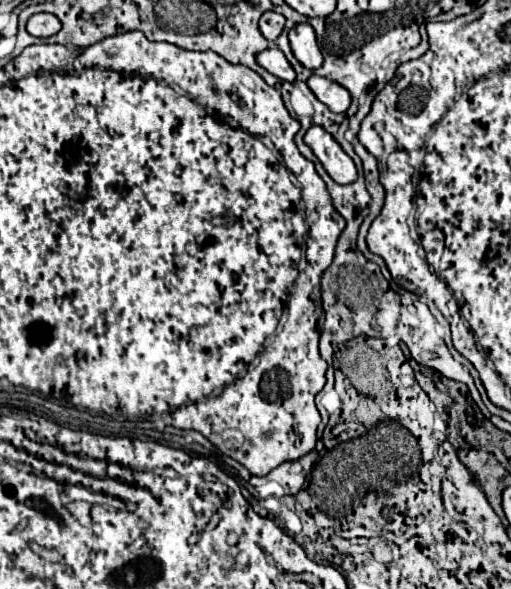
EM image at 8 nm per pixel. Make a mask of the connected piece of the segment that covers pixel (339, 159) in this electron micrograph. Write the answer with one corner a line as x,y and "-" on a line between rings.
311,126
303,140
337,184
351,184
357,180
357,170
353,160
341,150
341,146
333,140
333,136
327,134
323,128

